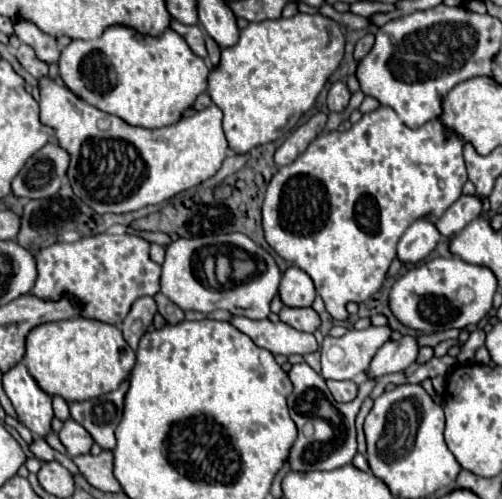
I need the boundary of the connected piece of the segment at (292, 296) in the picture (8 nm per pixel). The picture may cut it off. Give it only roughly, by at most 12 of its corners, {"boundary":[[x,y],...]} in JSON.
{"boundary":[[291,266],[279,284],[285,306],[307,308],[313,280]]}

